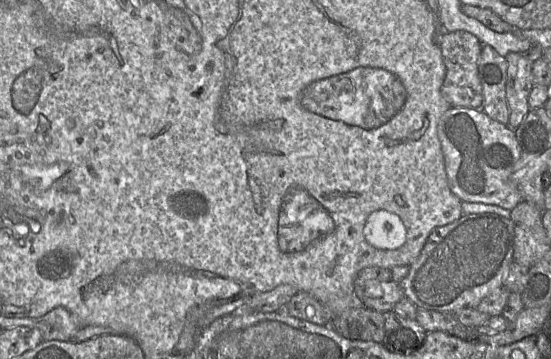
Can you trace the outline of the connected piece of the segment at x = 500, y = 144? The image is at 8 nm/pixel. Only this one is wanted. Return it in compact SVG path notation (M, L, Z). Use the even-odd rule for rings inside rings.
M451 107L440 118L437 133L450 189L462 202L492 204L512 210L524 200L512 181L512 173L521 154L514 129L493 120L481 109Z

